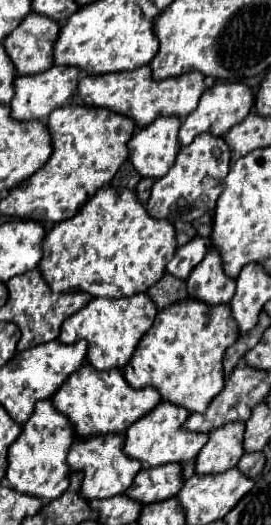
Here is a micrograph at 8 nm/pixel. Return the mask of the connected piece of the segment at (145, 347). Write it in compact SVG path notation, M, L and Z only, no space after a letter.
M179 301L171 309L161 309L153 327L137 345L125 367L131 387L155 387L163 401L171 401L187 411L203 413L225 385L223 353L239 337L239 327L231 317L229 305L203 305L203 301Z

